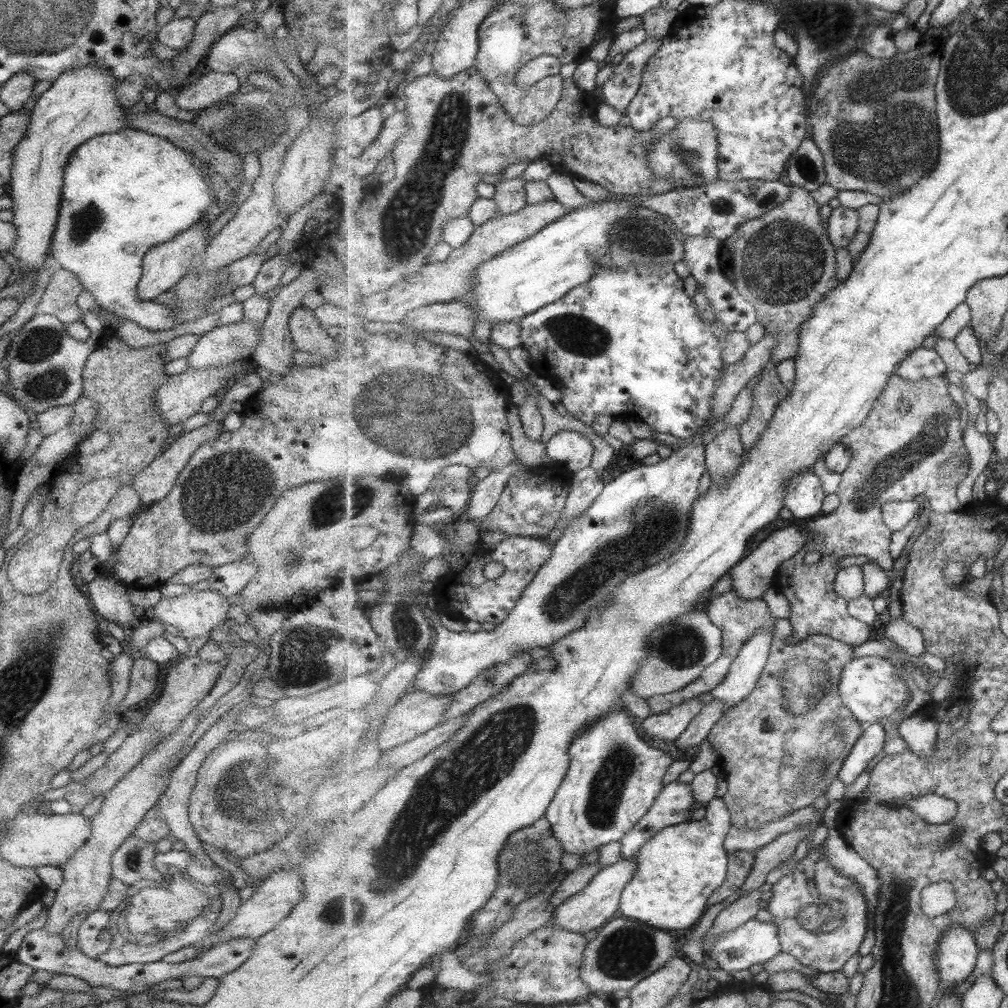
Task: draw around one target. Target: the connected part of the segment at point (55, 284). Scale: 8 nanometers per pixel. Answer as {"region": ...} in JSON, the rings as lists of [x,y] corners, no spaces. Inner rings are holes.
{"region":[[[70,270],[55,271],[37,305],[37,313],[50,314],[58,318],[62,325],[72,324],[82,319],[77,296],[82,292],[78,276]]]}

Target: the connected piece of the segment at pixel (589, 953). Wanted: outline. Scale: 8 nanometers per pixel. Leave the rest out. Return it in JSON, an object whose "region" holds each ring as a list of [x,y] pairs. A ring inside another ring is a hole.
{"region":[[[616,918],[601,928],[598,937],[590,942],[585,953],[582,978],[592,986],[592,992],[598,996],[606,997],[616,990],[631,991],[640,982],[658,972],[660,968],[666,967],[667,963],[679,954],[681,954],[681,948],[678,947],[678,942],[672,934],[638,919]]]}

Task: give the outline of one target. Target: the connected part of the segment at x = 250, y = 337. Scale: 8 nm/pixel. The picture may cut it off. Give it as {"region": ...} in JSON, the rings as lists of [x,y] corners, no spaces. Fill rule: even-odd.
{"region":[[[244,318],[237,324],[214,327],[187,357],[188,370],[219,368],[250,357],[260,341],[261,326]]]}

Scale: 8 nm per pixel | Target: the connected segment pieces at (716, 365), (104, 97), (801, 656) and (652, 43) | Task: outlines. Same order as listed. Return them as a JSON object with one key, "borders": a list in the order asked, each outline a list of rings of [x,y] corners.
{"borders":[[[[664,263],[662,267],[646,267],[642,265],[634,269],[610,269],[600,266],[594,279],[586,284],[580,285],[568,293],[567,297],[548,305],[538,312],[524,317],[520,320],[523,329],[523,346],[531,353],[536,360],[541,352],[545,357],[545,365],[549,370],[549,379],[558,382],[560,387],[564,388],[562,402],[567,411],[572,413],[587,425],[594,424],[599,416],[614,416],[615,418],[635,417],[646,424],[649,424],[658,432],[668,432],[678,438],[689,439],[705,426],[708,419],[712,416],[712,400],[718,379],[722,377],[725,369],[728,367],[723,360],[723,353],[726,348],[725,341],[732,333],[720,326],[717,320],[712,326],[704,321],[700,316],[700,306],[695,298],[690,299],[686,294],[686,284],[682,276],[678,276],[674,263]]],[[[86,66],[86,68],[74,68],[68,70],[64,74],[60,74],[50,88],[41,94],[36,101],[36,105],[32,111],[32,117],[26,130],[26,135],[20,139],[20,144],[16,145],[14,153],[12,153],[12,178],[10,179],[10,194],[14,202],[11,210],[14,217],[11,223],[16,226],[16,241],[10,249],[10,254],[18,258],[18,262],[22,262],[22,270],[13,270],[10,276],[9,285],[22,286],[24,280],[30,279],[31,289],[27,292],[22,290],[20,295],[15,298],[22,303],[27,296],[32,294],[32,289],[36,286],[36,276],[46,262],[46,258],[51,256],[50,244],[52,244],[52,236],[56,230],[56,222],[58,222],[58,214],[60,214],[60,202],[62,202],[62,186],[64,186],[64,166],[70,160],[70,154],[84,144],[88,139],[107,133],[119,132],[120,130],[132,130],[127,124],[129,108],[126,108],[118,102],[116,94],[114,94],[114,85],[118,80],[106,72],[102,72],[102,68],[98,66]]],[[[778,634],[766,670],[754,692],[728,710],[708,738],[718,747],[718,765],[729,784],[724,800],[736,827],[759,830],[796,810],[812,807],[838,779],[848,757],[866,732],[860,726],[862,720],[844,704],[840,690],[844,669],[854,659],[855,645],[828,635],[816,634],[798,645],[787,645]]],[[[664,36],[664,38],[648,38],[644,44],[638,45],[638,48],[631,50],[626,54],[625,59],[618,64],[618,68],[614,71],[614,75],[610,77],[610,80],[602,86],[604,102],[612,107],[616,107],[616,109],[620,109],[624,114],[624,121],[620,125],[632,126],[629,117],[626,115],[628,114],[628,107],[632,106],[632,101],[638,96],[642,88],[644,73],[646,72],[650,59],[655,57],[656,53],[662,49],[662,45],[664,45],[666,39],[668,39],[668,36]]]]}

